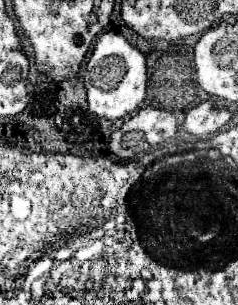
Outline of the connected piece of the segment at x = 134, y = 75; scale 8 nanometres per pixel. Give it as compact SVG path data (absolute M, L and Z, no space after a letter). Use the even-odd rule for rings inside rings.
M117 31L103 33L95 43L93 53L87 61L83 83L87 89L89 113L99 119L119 121L131 115L133 111L137 111L145 99L145 93L147 93L145 55L139 49L135 49L121 33Z

